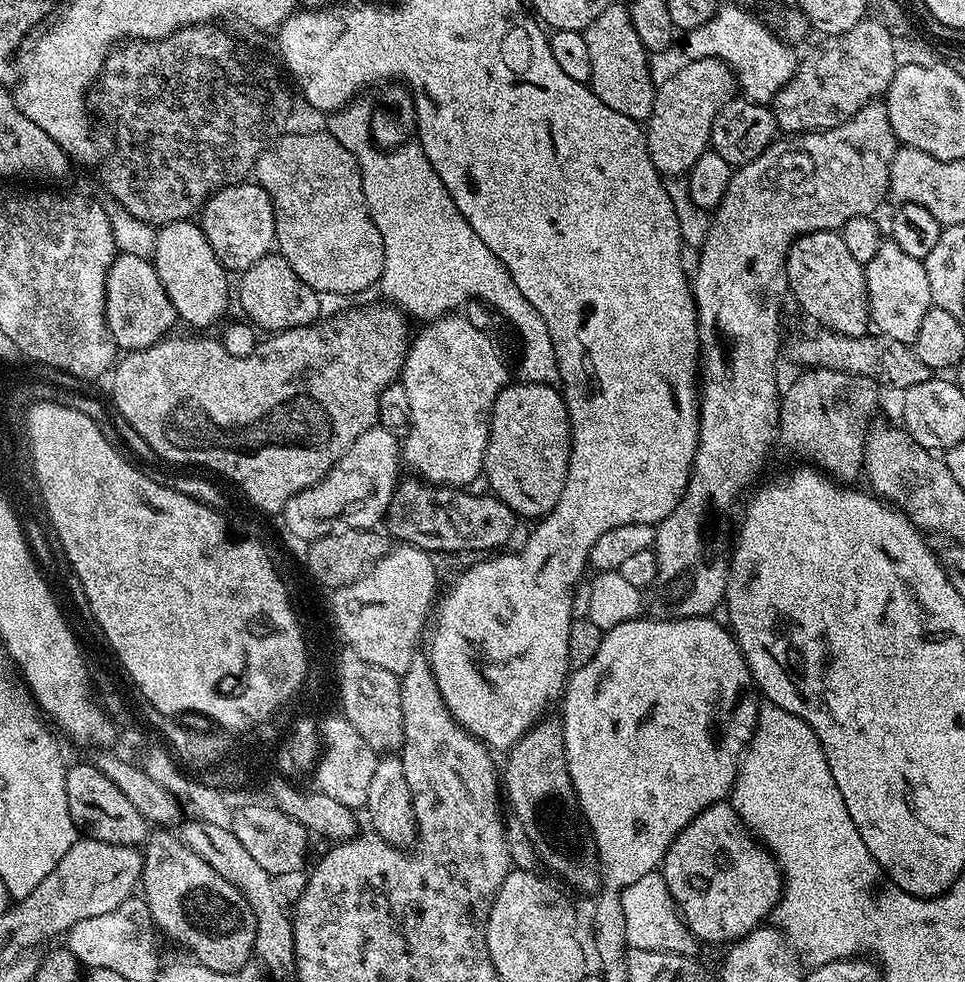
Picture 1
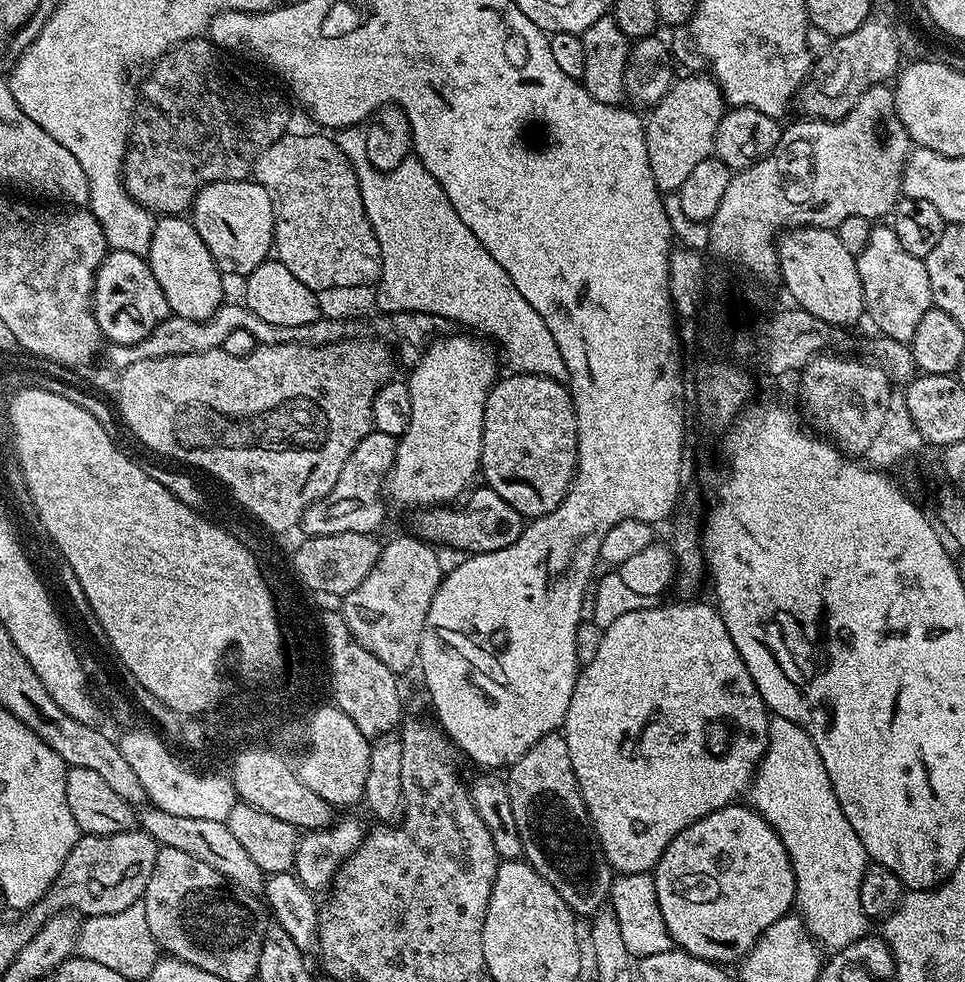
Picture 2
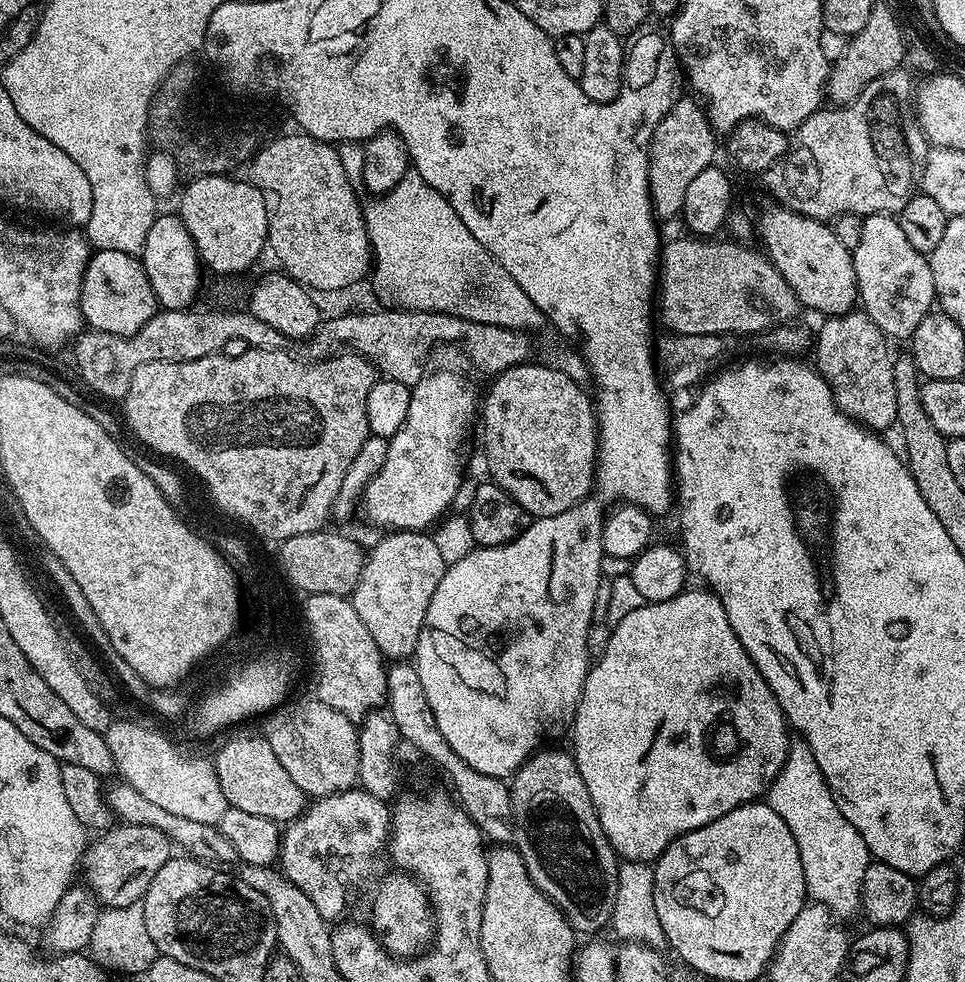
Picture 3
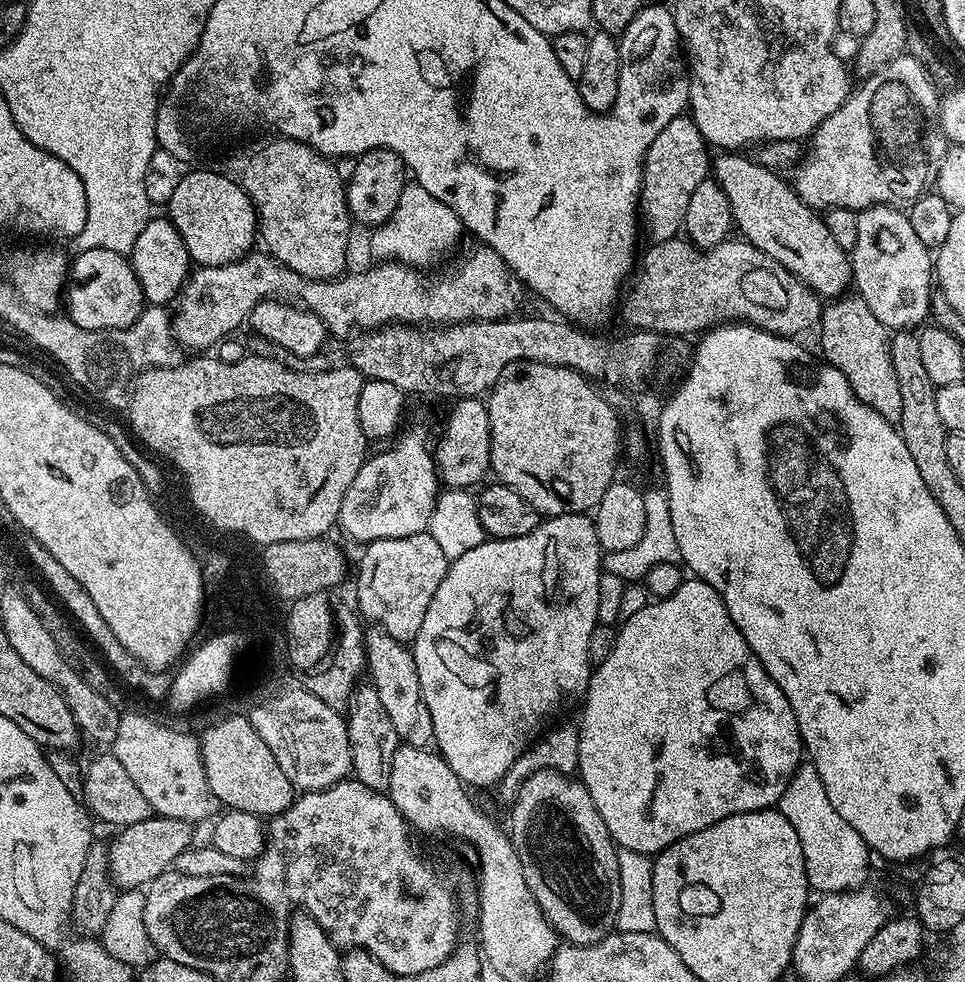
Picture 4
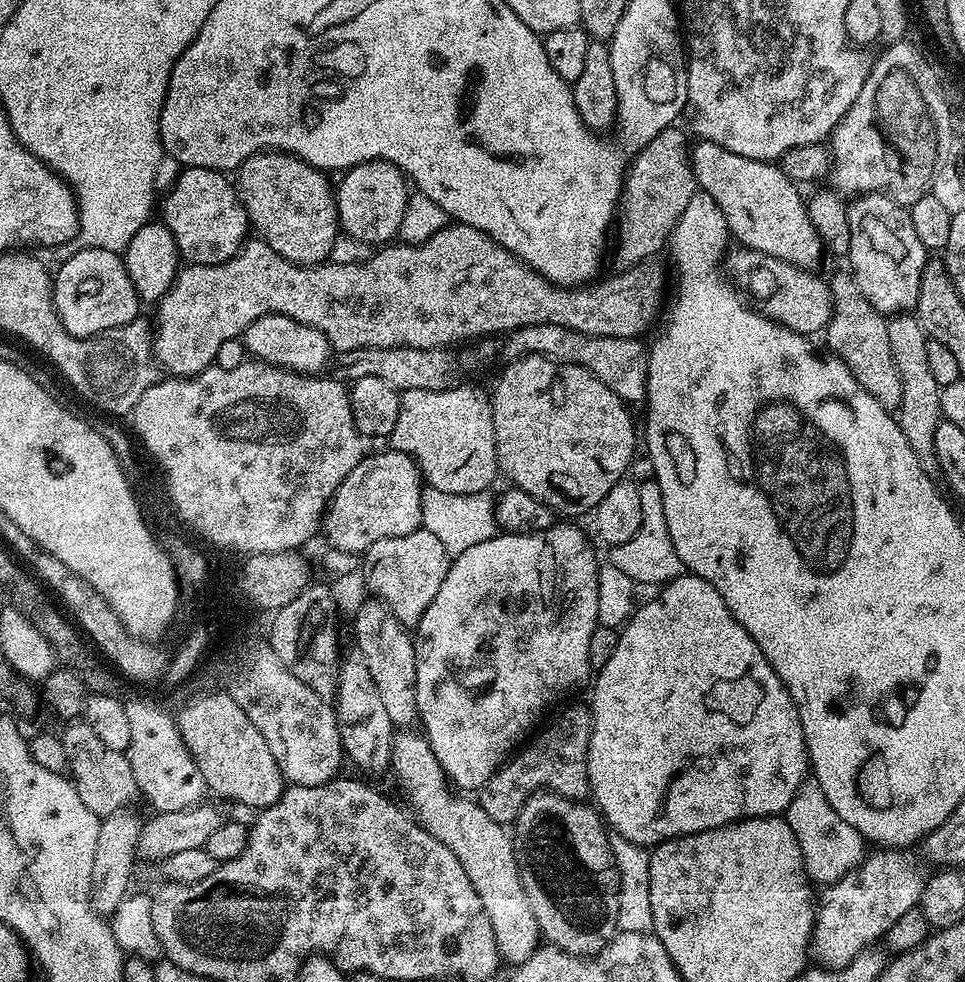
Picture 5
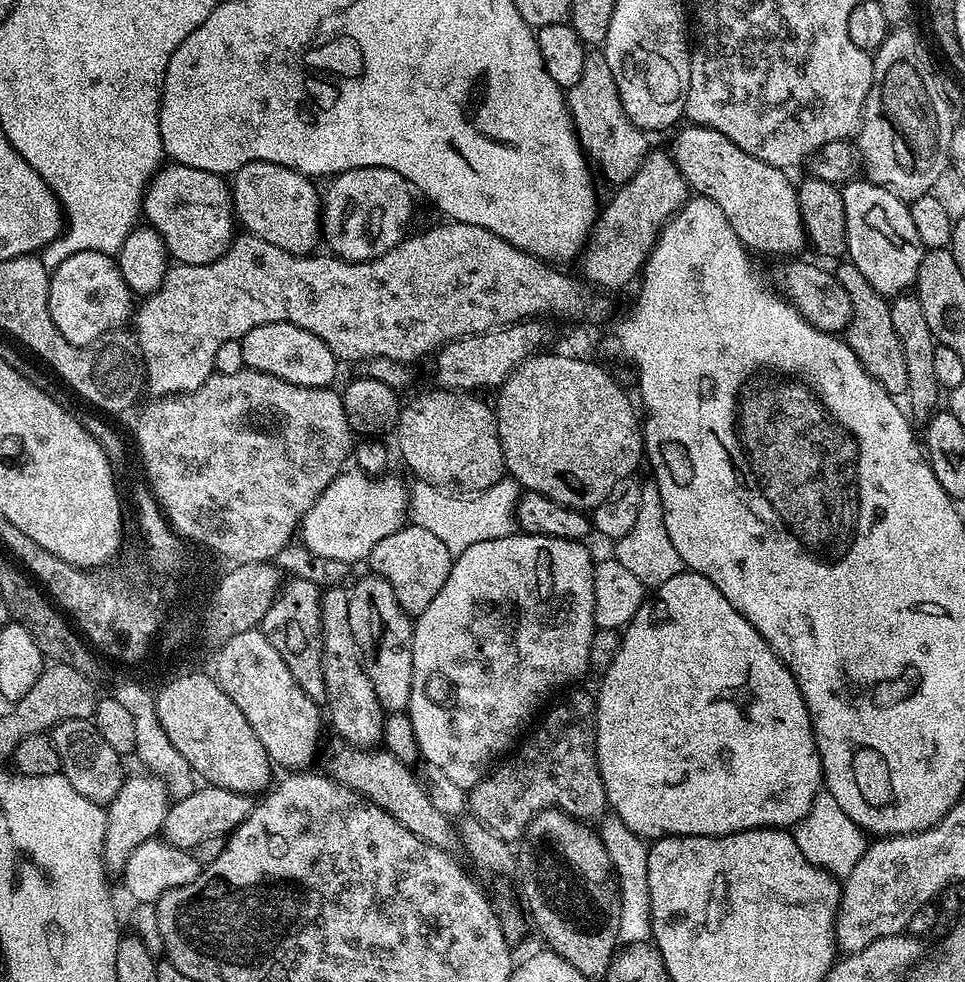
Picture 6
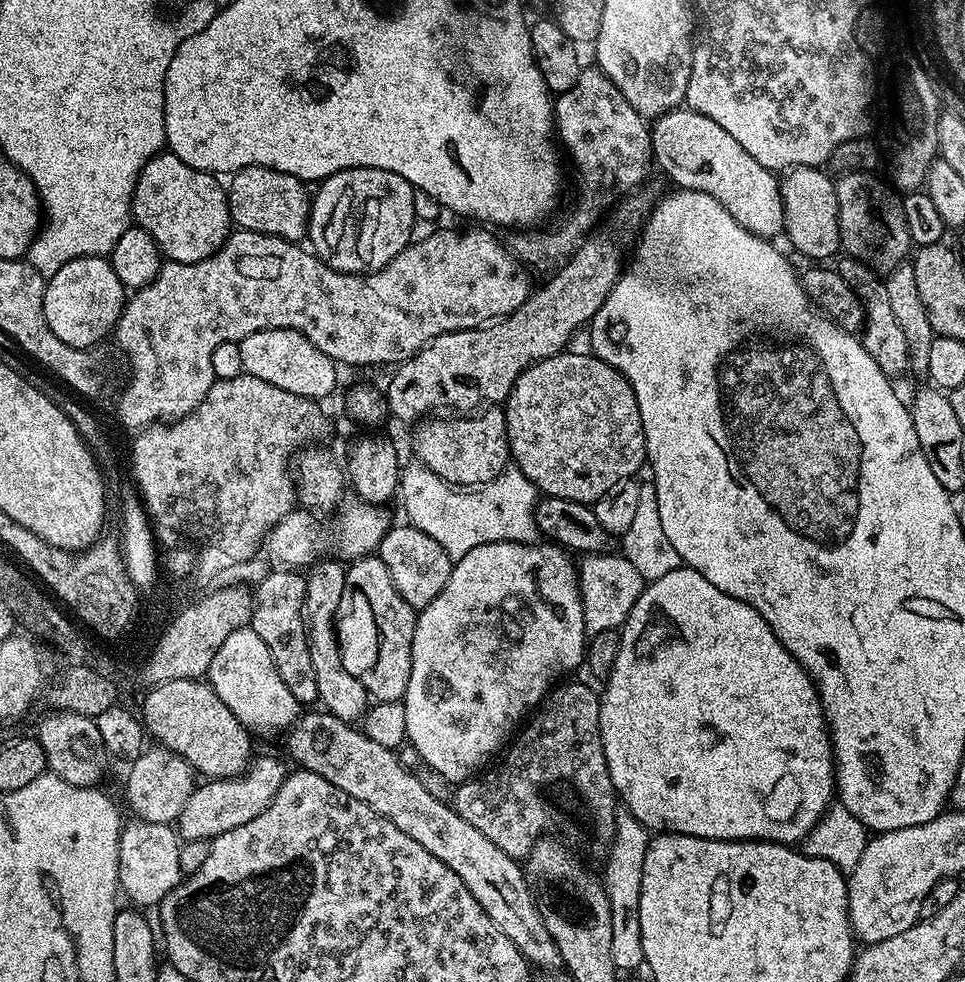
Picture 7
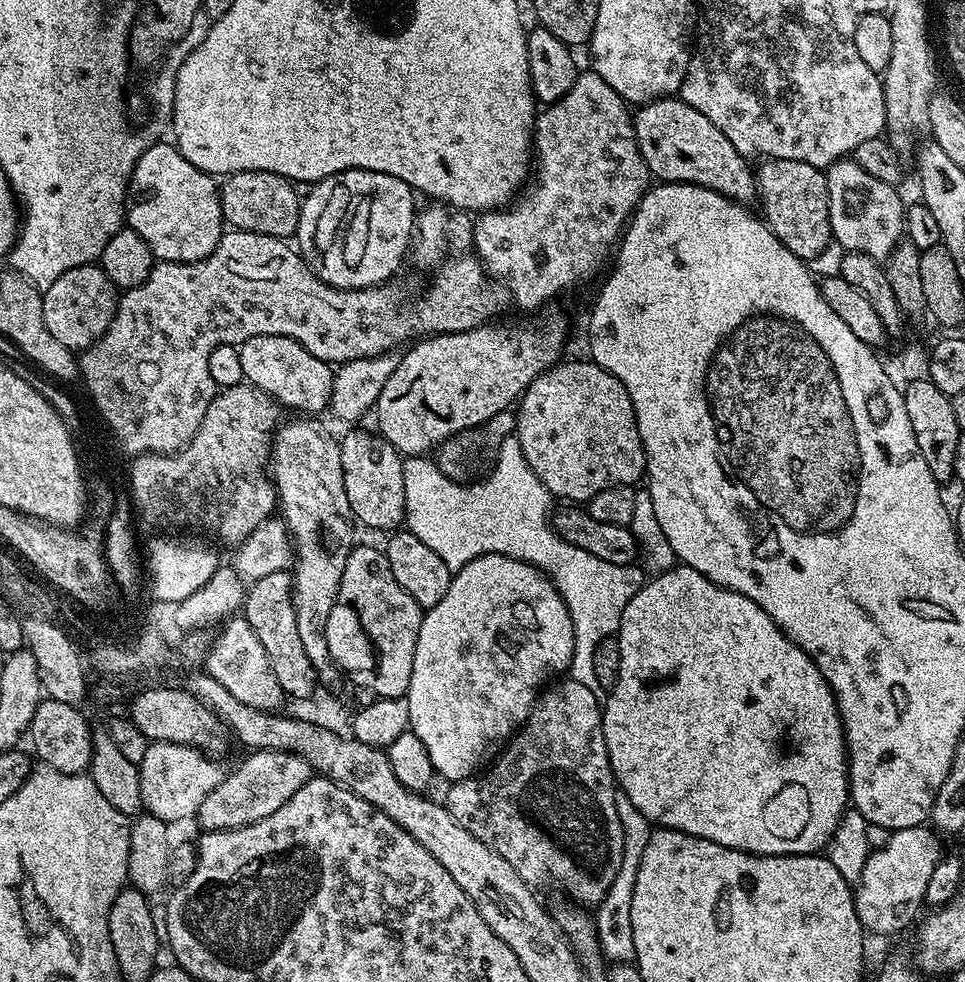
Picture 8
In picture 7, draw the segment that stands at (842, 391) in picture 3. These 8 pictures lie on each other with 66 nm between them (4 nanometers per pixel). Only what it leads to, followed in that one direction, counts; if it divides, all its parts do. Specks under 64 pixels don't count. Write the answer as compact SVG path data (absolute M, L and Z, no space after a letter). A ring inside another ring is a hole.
M847 254L841 255L835 261L834 267L840 277L856 291L856 297L864 308L862 343L866 354L870 354L870 358L878 362L878 366L889 378L897 378L896 376L902 375L904 371L907 373L910 365L906 338L902 334L902 329L898 327L898 322L894 322L894 310L890 307L890 297L886 294L884 280L878 278L875 268L870 268Z

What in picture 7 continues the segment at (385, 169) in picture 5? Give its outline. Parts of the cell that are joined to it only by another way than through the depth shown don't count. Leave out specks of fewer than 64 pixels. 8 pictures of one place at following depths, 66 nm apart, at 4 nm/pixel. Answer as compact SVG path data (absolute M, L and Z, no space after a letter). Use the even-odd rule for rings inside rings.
M347 168L341 172L335 172L332 176L327 176L324 180L319 181L317 188L320 189L314 192L308 209L308 230L306 233L306 240L314 255L318 257L322 263L329 264L335 272L358 272L361 274L366 272L377 272L378 270L382 270L382 266L386 266L390 263L406 245L412 243L414 239L412 227L416 224L416 199L418 199L418 196L412 184L406 182L406 178L402 178L390 170L378 170L377 168Z

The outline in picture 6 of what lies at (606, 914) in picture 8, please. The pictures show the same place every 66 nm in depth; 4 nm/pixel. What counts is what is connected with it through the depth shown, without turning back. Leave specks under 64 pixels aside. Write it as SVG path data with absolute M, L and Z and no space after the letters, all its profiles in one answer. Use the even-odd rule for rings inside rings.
M611 814L598 821L598 835L606 854L610 854L612 869L620 885L620 913L618 914L618 941L621 945L646 944L652 940L652 907L650 906L650 882L646 878L648 849L644 837L634 834L626 822Z

